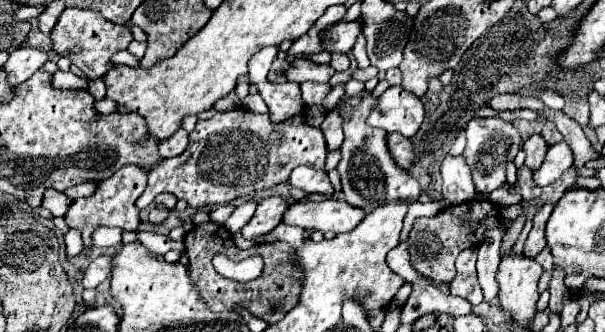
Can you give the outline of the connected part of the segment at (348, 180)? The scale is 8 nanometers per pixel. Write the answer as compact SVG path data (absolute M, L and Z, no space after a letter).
M362 90L352 98L346 98L340 104L340 116L344 126L344 146L340 148L342 158L336 170L340 170L340 182L344 200L356 208L362 208L364 212L372 212L378 208L378 204L384 204L388 200L406 200L408 204L414 204L420 194L420 184L398 164L394 162L390 150L388 150L388 132L372 128L366 124L370 112L378 106L378 98L372 96L372 92Z

